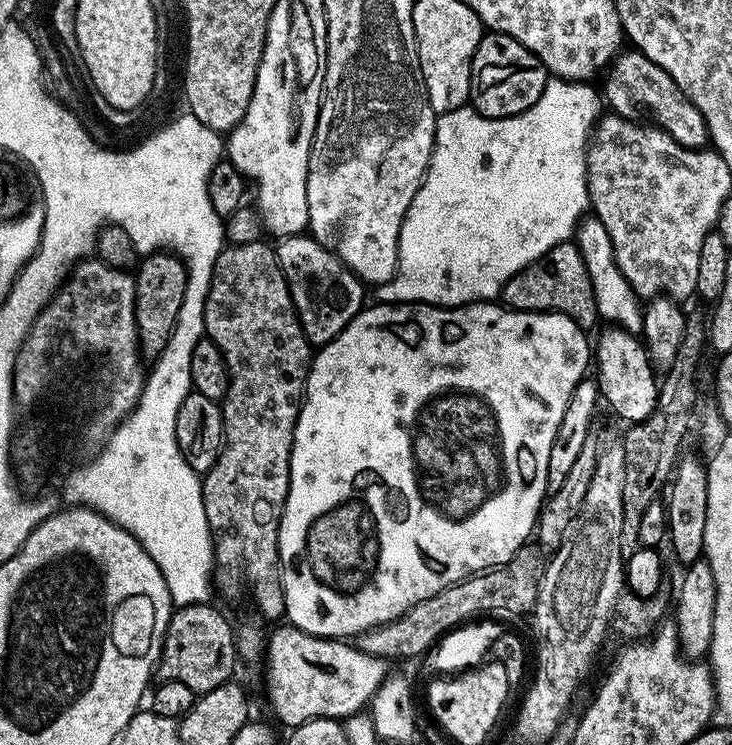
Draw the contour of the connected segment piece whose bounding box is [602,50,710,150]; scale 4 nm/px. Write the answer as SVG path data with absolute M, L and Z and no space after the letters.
M635 50L621 51L620 55L608 65L603 80L603 99L607 107L608 104L612 107L609 109L615 115L627 120L647 122L649 125L662 129L666 134L670 134L674 142L687 148L704 150L709 147L706 118L702 118L698 106L694 106L694 102L690 102L690 98L682 94L678 82L674 82L674 78L670 78L670 74L662 70L662 66L650 62L648 56Z

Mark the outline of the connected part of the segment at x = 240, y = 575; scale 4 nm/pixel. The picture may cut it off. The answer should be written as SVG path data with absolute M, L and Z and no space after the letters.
M255 240L225 247L214 266L210 294L206 298L204 331L207 339L213 340L226 358L228 393L222 401L224 446L214 466L203 473L200 489L206 506L206 522L212 531L215 587L219 591L221 588L224 592L236 592L245 580L252 587L252 596L260 607L259 615L268 621L285 615L278 530L290 486L292 439L314 352L296 317L296 307L273 245L264 243Z

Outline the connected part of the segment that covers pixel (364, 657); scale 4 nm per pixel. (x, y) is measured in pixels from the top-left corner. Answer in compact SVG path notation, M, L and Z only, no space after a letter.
M283 626L268 636L266 649L266 669L268 668L268 700L272 703L272 712L288 724L289 729L296 728L308 720L321 718L347 718L363 713L371 705L372 697L380 691L380 685L386 677L386 664L357 648L355 643L340 638L311 636L291 626Z

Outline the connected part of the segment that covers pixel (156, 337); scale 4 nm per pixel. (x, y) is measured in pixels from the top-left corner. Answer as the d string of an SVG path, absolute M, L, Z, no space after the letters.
M169 250L147 253L135 269L136 277L136 325L140 339L140 351L145 357L155 358L167 346L178 310L186 298L188 267L176 253Z

